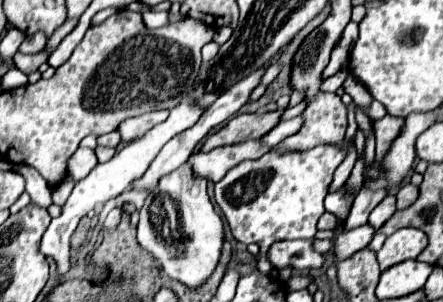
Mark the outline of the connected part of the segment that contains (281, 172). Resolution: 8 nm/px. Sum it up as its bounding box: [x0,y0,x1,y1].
[214,145,346,273]

